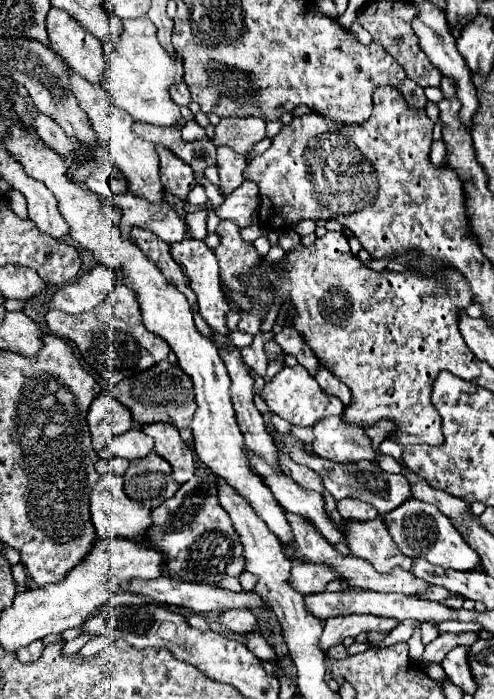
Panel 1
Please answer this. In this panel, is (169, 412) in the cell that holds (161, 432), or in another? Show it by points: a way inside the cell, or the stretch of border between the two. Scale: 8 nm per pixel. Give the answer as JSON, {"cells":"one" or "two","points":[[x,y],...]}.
{"cells":"two","points":[[143,428],[145,425],[152,425],[153,423],[172,424],[172,426],[175,426],[179,430],[181,439],[186,444],[191,445]]}

